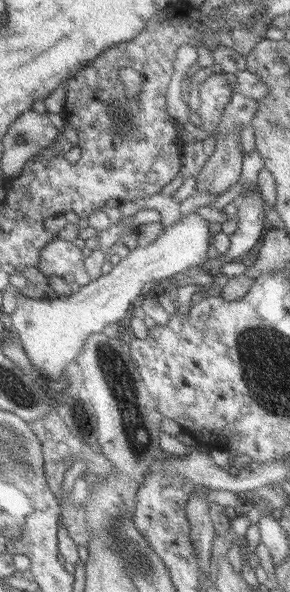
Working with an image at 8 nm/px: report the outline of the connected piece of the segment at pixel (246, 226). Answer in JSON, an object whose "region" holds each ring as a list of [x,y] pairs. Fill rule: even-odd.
{"region":[[[256,185],[251,194],[237,201],[236,230],[228,237],[229,246],[224,255],[211,254],[209,259],[201,264],[201,271],[207,275],[217,275],[219,268],[229,261],[242,259],[248,256],[251,248],[262,238],[263,209],[262,199]]]}

